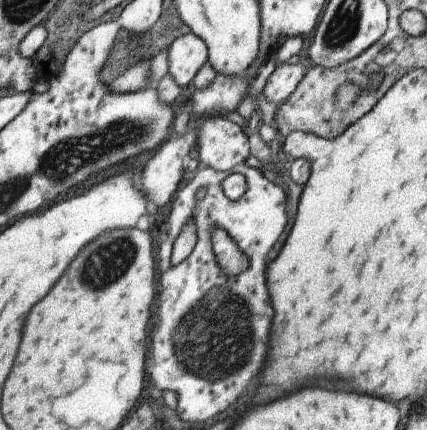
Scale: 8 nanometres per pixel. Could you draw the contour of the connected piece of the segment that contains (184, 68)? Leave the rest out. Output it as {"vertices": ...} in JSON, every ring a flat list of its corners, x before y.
{"vertices":[[193,33,183,35,168,47,168,75,179,85,189,85,206,65,208,50,203,39]]}

